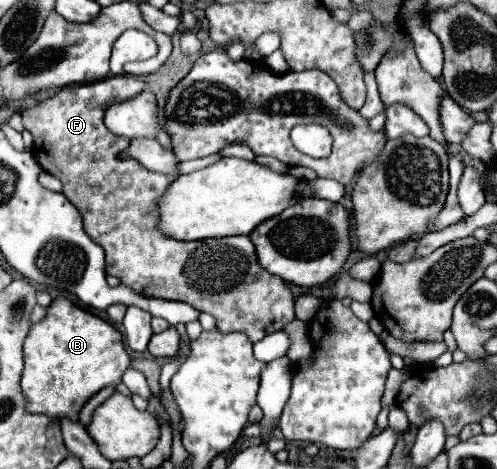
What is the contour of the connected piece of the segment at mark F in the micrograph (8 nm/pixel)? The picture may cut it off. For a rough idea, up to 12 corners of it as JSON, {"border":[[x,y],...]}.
{"border":[[136,77],[22,111],[106,273],[252,343],[296,317],[248,237],[162,235],[170,185],[106,129]]}

